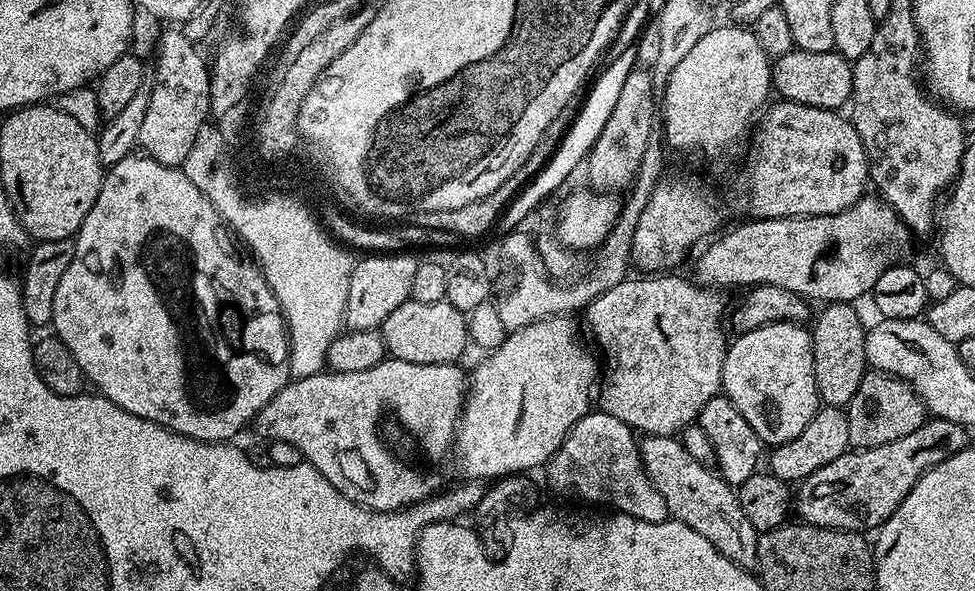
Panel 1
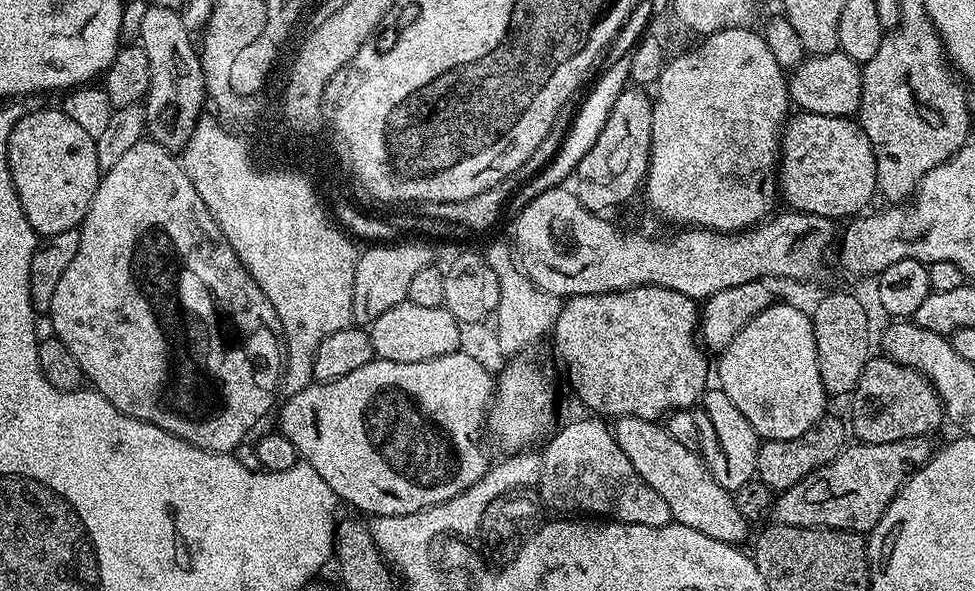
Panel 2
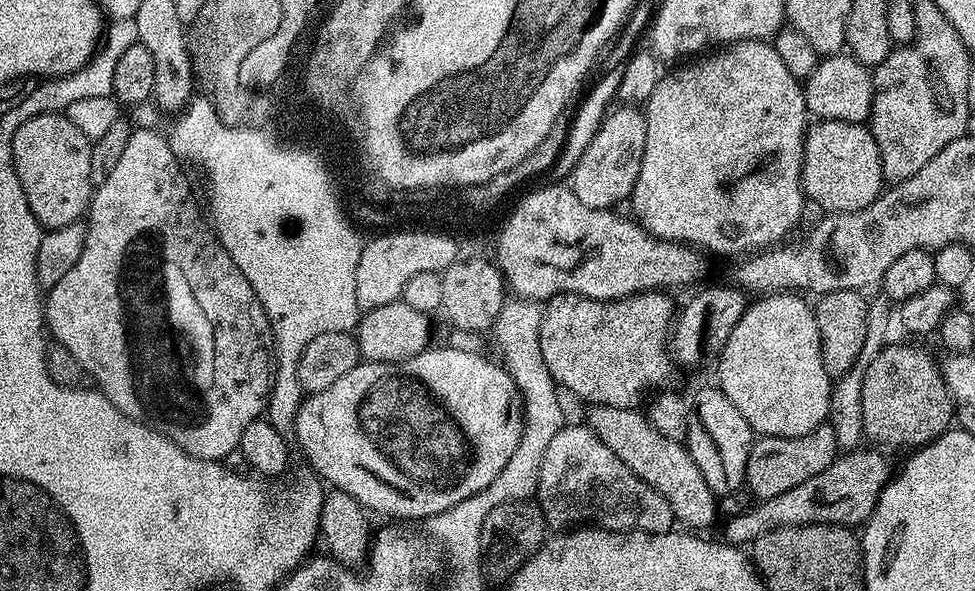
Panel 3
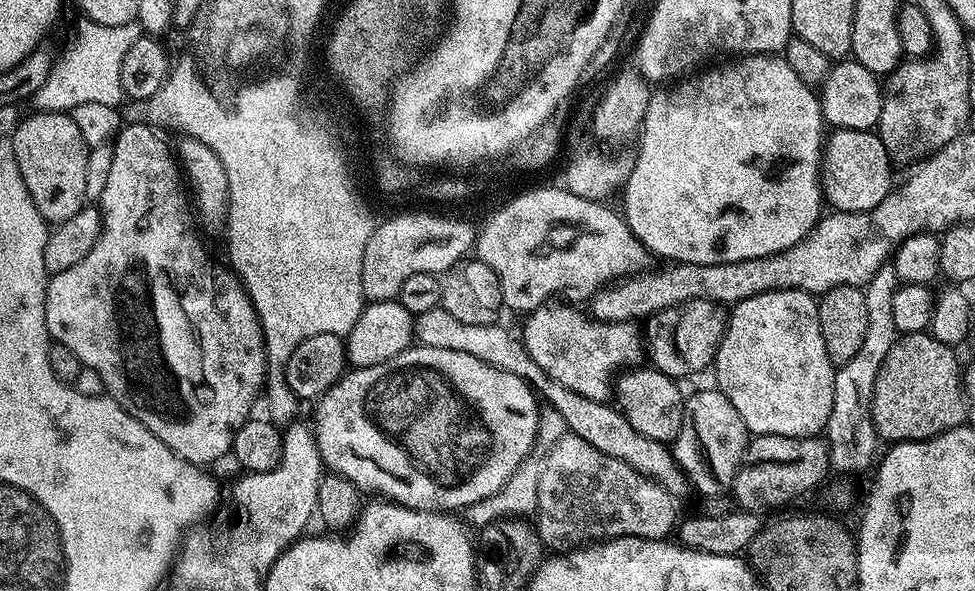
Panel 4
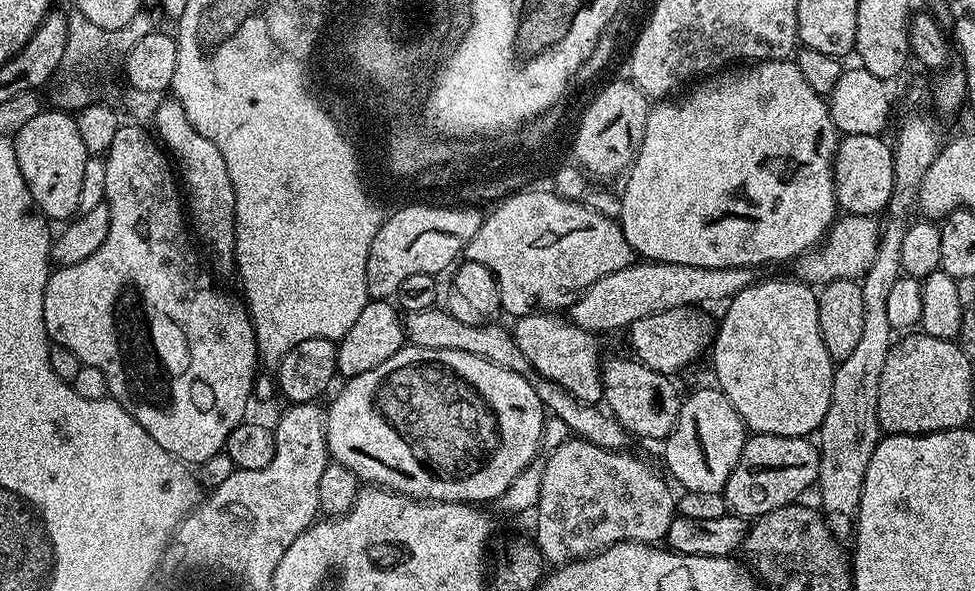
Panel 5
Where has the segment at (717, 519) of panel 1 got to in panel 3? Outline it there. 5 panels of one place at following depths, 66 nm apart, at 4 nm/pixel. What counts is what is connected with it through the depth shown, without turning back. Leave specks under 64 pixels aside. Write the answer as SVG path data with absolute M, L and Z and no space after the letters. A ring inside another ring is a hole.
M594 404L587 411L586 427L603 444L610 446L610 450L614 450L614 454L618 454L618 458L622 458L622 462L626 462L626 466L630 466L630 470L634 470L634 474L642 478L642 482L658 490L658 494L662 494L662 498L670 502L672 517L679 525L692 530L704 530L700 528L713 524L719 515L718 497L710 490L710 486L706 486L702 470L698 470L694 458L690 458L683 443L660 434L647 415L636 408Z

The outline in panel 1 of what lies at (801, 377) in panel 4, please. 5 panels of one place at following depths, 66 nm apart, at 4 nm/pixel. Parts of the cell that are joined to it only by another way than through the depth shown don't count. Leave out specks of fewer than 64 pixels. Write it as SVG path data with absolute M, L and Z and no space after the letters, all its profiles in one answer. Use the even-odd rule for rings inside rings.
M778 322L767 324L758 330L739 333L729 343L728 350L724 354L724 365L722 366L723 395L754 426L754 434L768 446L775 446L782 442L790 442L790 438L798 438L802 430L814 418L816 409L821 407L822 401L816 383L814 382L814 354L812 353L812 333L803 323L790 324Z

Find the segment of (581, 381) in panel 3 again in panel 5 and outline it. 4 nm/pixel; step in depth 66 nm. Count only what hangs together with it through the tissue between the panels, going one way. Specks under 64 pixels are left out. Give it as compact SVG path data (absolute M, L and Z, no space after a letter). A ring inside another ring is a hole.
M551 311L531 312L515 321L516 349L531 362L540 375L552 384L566 389L586 404L599 405L603 397L601 384L600 348L596 345L597 333L587 332L579 324L573 324L567 315L551 316Z

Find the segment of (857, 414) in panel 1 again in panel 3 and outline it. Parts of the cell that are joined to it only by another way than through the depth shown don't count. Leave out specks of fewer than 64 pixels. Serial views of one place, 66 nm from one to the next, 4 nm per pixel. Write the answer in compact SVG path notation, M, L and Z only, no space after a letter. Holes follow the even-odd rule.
M885 343L884 349L874 357L868 365L863 367L864 378L862 380L862 426L864 427L865 437L869 441L873 440L873 445L884 446L880 444L889 444L892 448L908 448L907 450L915 450L925 444L929 444L931 440L936 440L944 432L949 431L954 424L954 405L952 403L952 395L948 393L948 387L942 375L941 365L935 360L930 353L924 348L915 348L912 344L892 344Z

